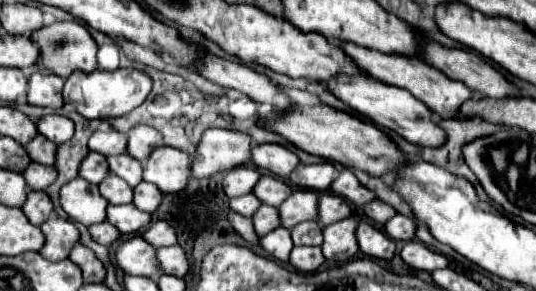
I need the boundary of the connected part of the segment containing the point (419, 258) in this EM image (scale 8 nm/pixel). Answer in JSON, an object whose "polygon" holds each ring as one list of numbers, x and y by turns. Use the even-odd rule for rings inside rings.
{"polygon":[[408,242,402,252,400,252,402,260,412,266,414,270,426,270,426,272,434,272,438,268,446,268,448,260,446,256,430,250,428,246,424,246,422,242]]}

